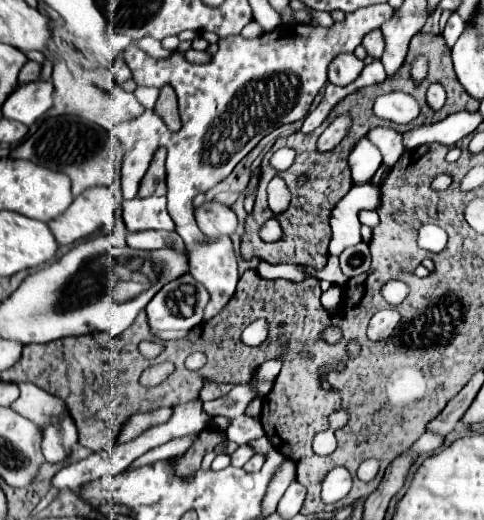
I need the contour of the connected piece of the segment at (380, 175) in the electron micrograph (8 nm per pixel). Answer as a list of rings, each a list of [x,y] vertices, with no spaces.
[[[389,128],[371,130],[369,140],[375,146],[379,146],[381,154],[383,154],[383,164],[372,179],[373,184],[380,186],[391,168],[399,162],[399,156],[405,152],[405,146],[401,142],[401,134],[395,130],[389,130]]]

